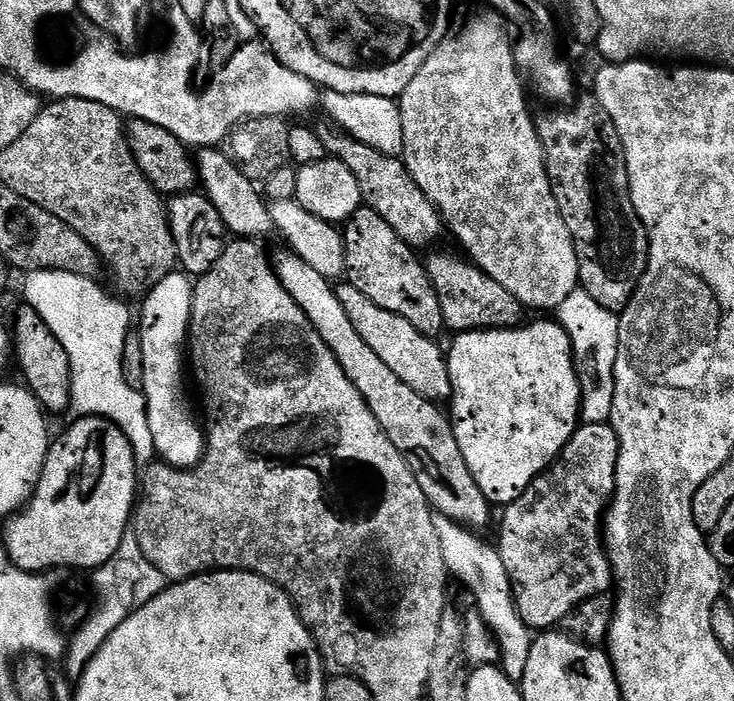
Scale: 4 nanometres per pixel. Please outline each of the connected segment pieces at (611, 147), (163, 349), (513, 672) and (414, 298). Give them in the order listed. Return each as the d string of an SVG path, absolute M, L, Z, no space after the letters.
M580 98L571 106L552 111L556 112L548 112L536 120L536 133L542 142L548 181L558 202L560 217L562 222L566 222L566 230L578 254L579 287L590 294L598 306L619 314L630 302L648 265L648 232L638 218L630 198L622 142L610 114L606 114L606 110L602 110L595 99Z
M183 271L171 272L158 286L143 297L144 309L140 312L140 345L144 367L143 394L148 411L150 438L154 440L156 456L172 468L194 468L204 457L206 432L196 425L188 396L184 393L186 376L185 351L192 326L192 290L194 284Z
M437 515L434 530L438 530L438 542L442 546L442 558L446 558L446 566L453 577L456 576L472 591L476 599L475 611L488 623L488 628L496 638L500 648L499 667L504 669L511 680L523 681L526 674L526 661L530 658L530 646L533 633L524 624L524 619L516 609L516 599L512 596L512 583L506 574L506 566L502 566L502 558L495 547L492 548L483 540L483 535L473 529L464 528L450 518Z
M362 206L343 225L342 235L346 256L344 270L347 283L362 290L362 294L366 294L366 298L370 298L370 302L374 302L374 306L382 306L382 310L390 310L390 314L398 314L398 318L406 318L406 322L410 322L410 326L414 326L414 330L418 330L424 336L436 338L439 337L439 332L445 331L442 306L438 302L438 294L428 277L427 267L422 260L416 257L419 255L414 249L406 242L402 242L402 238L398 238L398 234L394 234L394 230L390 230L390 226L383 218L374 214L374 210Z

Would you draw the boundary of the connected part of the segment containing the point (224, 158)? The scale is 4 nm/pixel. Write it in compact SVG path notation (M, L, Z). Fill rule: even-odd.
M219 147L202 148L195 153L194 159L199 187L202 189L203 195L207 196L208 201L214 206L214 210L218 210L218 214L222 214L222 222L225 229L233 237L261 238L260 236L273 235L276 232L274 222L270 218L269 201L262 195L258 184L256 186L255 182L244 173L247 171L237 164L227 151L221 150Z

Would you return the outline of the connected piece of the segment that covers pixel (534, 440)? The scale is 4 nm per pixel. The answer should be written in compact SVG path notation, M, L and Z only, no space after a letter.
M555 319L536 320L533 324L525 323L519 328L485 328L482 332L462 332L455 337L456 340L446 352L448 373L452 383L450 405L450 419L453 423L454 438L458 438L458 450L462 450L462 458L466 458L466 466L470 466L470 474L474 474L474 482L478 482L478 490L488 499L489 505L507 506L520 497L538 478L545 468L556 463L560 452L570 442L576 433L580 418L580 379L576 373L576 363L572 361L572 343L564 327Z

